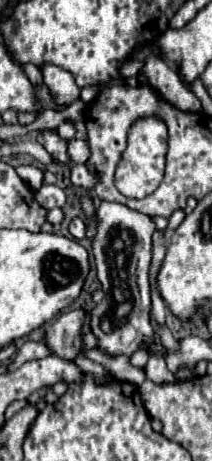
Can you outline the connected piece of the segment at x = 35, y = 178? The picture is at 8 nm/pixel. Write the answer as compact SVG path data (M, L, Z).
M18 166L16 172L26 184L30 184L30 188L38 190L38 188L44 186L44 172L38 170L36 166Z

